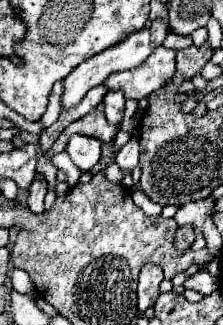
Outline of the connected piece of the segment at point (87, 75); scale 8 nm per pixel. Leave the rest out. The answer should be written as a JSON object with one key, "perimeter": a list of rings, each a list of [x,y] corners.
{"perimeter":[[[142,28],[142,30],[134,32],[134,34],[130,34],[124,42],[120,42],[120,44],[116,44],[116,46],[110,46],[108,50],[104,50],[104,52],[100,52],[100,54],[88,58],[88,60],[84,60],[82,64],[78,64],[78,66],[72,70],[72,74],[68,74],[68,76],[64,78],[62,110],[70,108],[70,106],[76,106],[92,86],[102,84],[110,74],[120,72],[120,70],[136,68],[136,66],[142,64],[152,52],[154,52],[154,46],[150,44],[150,30],[148,30],[148,28]]]}

